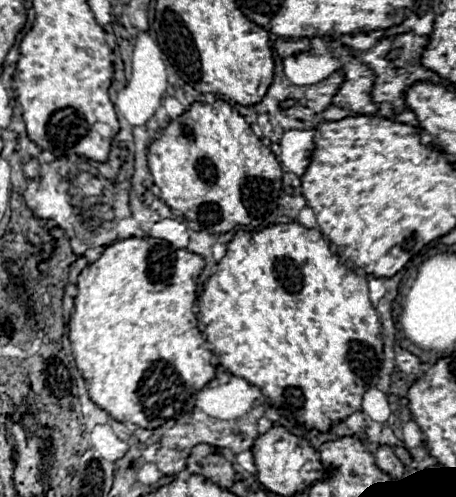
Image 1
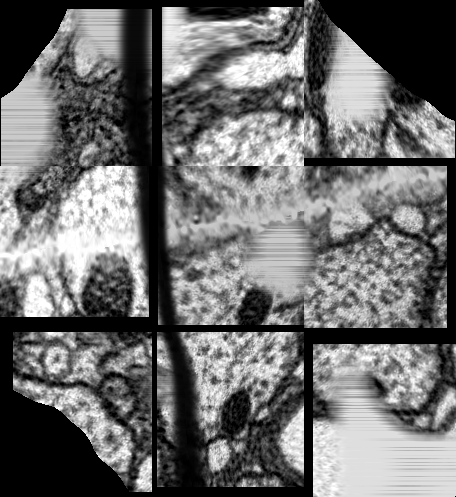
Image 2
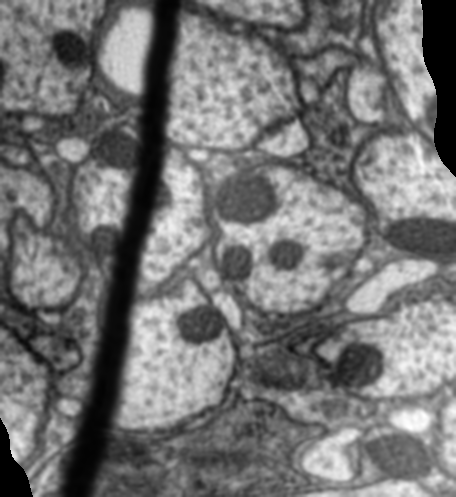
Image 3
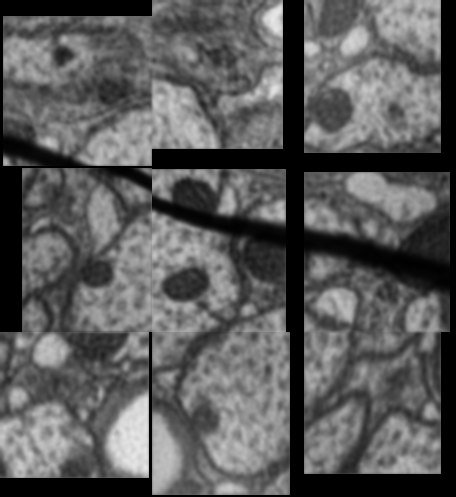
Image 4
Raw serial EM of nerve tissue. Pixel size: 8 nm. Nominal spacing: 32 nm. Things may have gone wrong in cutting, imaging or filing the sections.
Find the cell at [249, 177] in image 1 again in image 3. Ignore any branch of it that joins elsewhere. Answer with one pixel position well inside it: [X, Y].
[288, 244]

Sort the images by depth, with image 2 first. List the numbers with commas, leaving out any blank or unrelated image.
2, 4, 3, 1

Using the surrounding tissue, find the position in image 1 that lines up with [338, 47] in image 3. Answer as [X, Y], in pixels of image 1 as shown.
[371, 69]

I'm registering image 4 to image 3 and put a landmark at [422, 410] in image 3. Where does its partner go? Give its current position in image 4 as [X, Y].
[365, 43]

